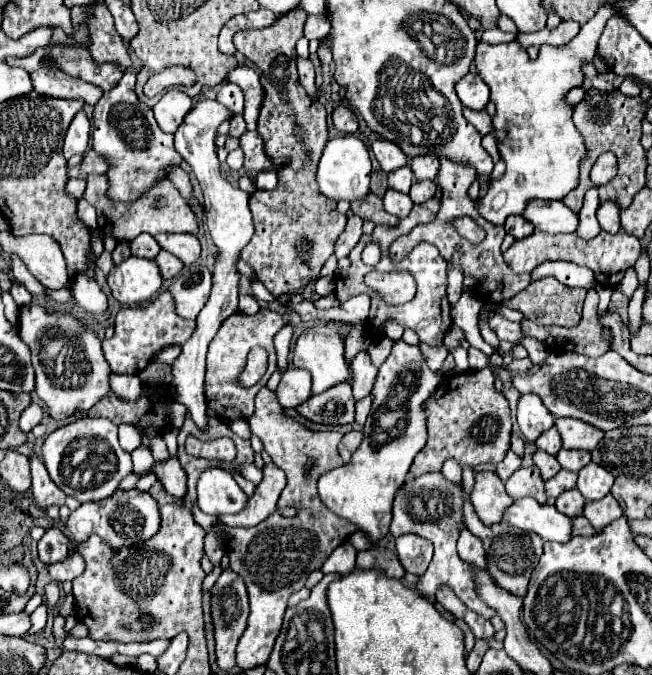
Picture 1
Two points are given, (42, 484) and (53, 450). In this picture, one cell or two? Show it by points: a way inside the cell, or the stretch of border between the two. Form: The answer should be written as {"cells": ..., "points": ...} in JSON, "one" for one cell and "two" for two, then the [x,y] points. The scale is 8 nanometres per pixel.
{"cells":"two","points":[[41,457],[52,481],[66,495],[74,497],[82,503]]}

